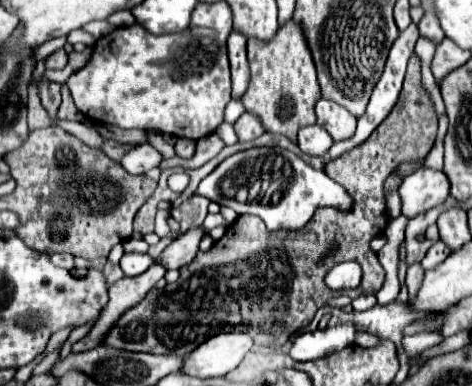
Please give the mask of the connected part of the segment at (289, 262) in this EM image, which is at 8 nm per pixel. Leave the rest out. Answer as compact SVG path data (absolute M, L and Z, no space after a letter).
M411 55L407 65L407 75L403 83L403 91L399 95L397 105L393 107L391 115L373 131L373 135L353 151L341 155L333 163L327 165L329 177L353 195L353 211L341 213L329 207L317 209L313 219L299 231L269 231L261 217L255 215L243 215L227 229L227 233L209 249L209 251L197 251L195 259L181 267L181 277L167 285L165 289L151 289L149 295L133 309L129 309L119 323L109 331L105 345L125 351L143 351L143 353L157 353L157 355L189 355L197 345L201 345L205 339L213 337L215 333L225 331L243 331L243 333L265 333L265 341L261 345L267 347L281 347L289 341L293 333L299 329L305 329L319 307L323 307L333 295L341 295L341 291L331 291L323 277L331 267L343 261L357 261L363 269L363 281L361 287L355 291L349 291L351 297L357 297L361 293L377 293L385 281L385 271L377 259L377 253L371 249L371 239L377 235L383 235L389 215L385 209L383 199L383 183L389 177L389 173L401 163L401 161L415 161L427 155L437 135L437 113L435 105L425 91L421 83L421 59L417 55Z

